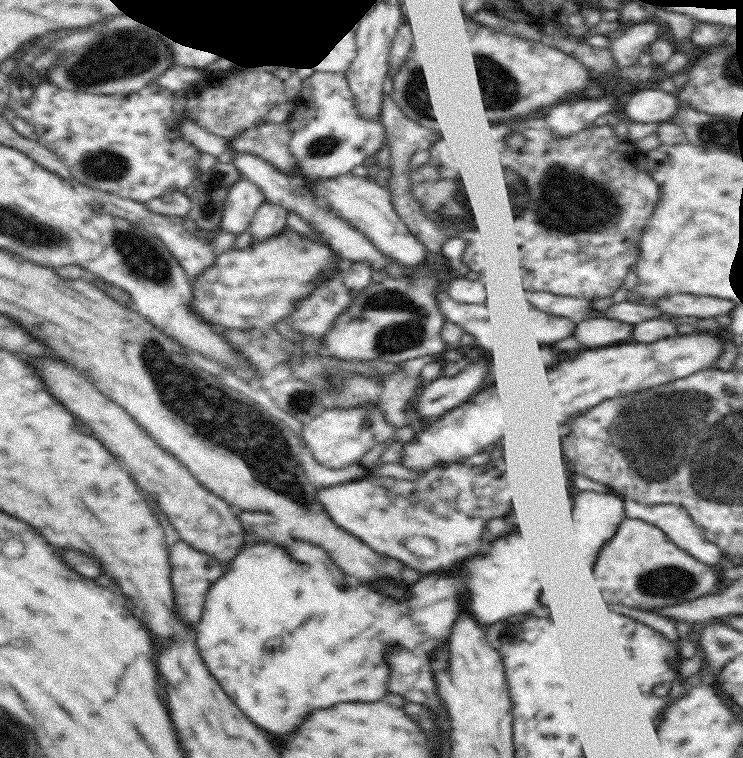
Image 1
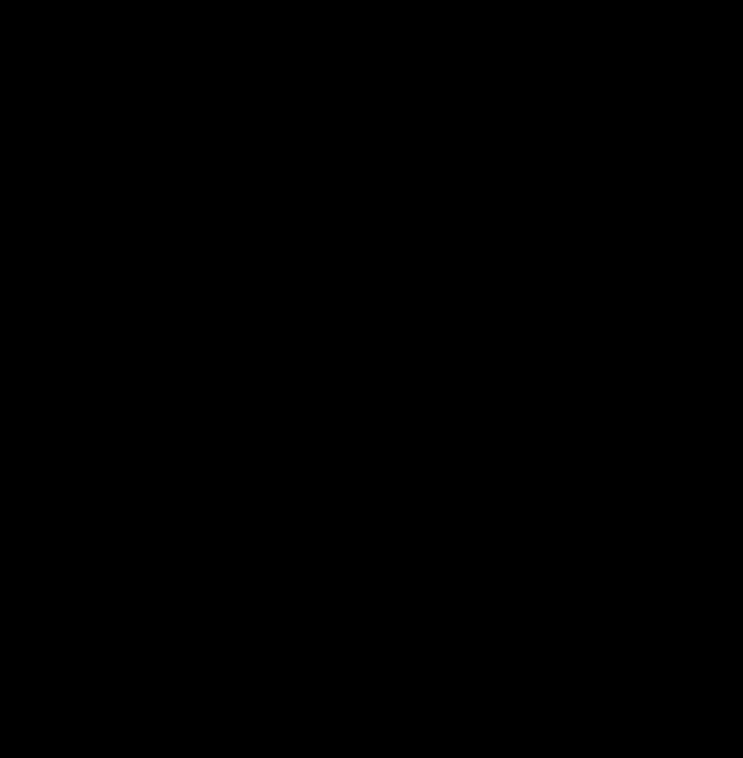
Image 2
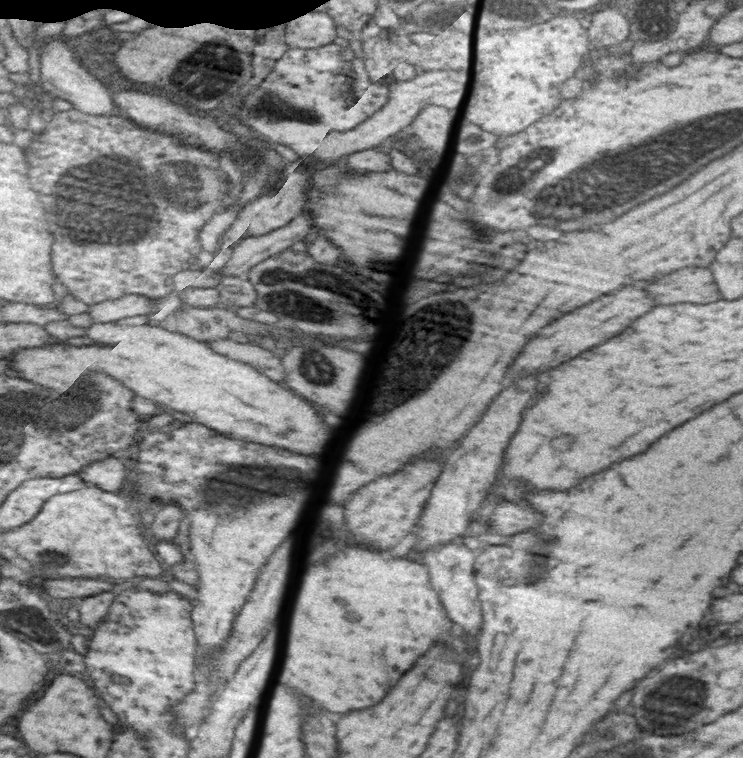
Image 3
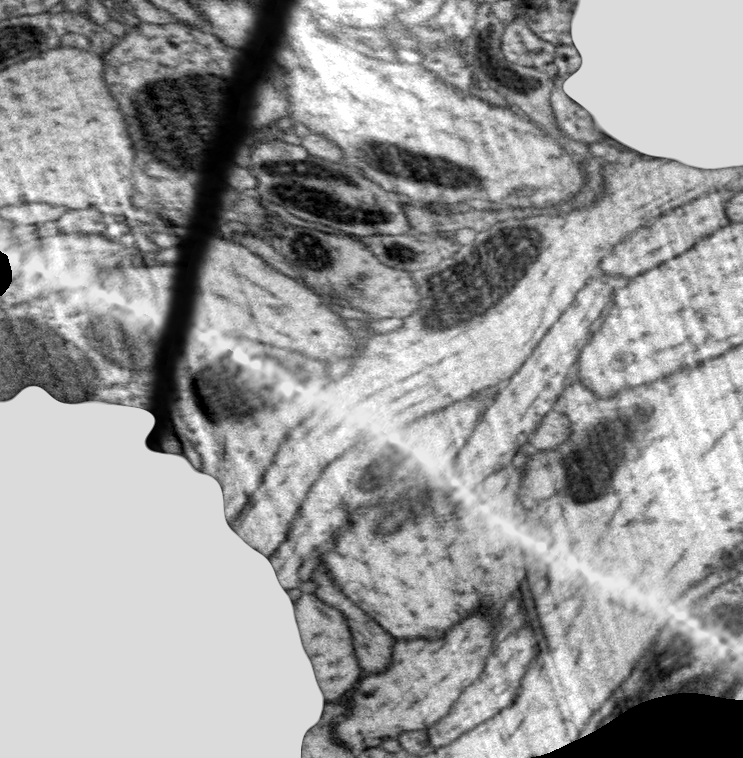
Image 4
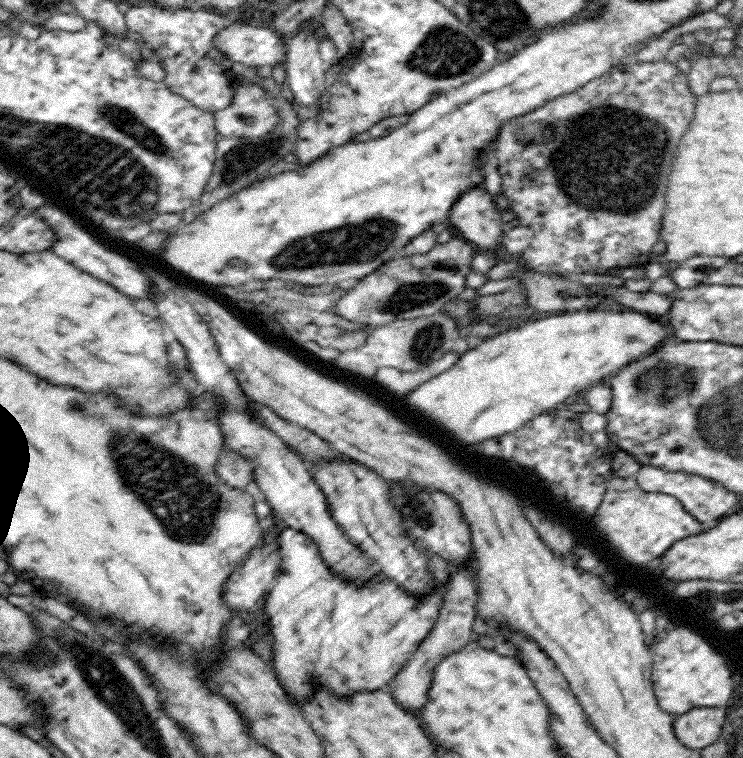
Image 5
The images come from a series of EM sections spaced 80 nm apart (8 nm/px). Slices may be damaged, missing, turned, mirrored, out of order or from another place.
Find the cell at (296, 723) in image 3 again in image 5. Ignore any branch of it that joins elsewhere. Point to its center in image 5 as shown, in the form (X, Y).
(479, 705)

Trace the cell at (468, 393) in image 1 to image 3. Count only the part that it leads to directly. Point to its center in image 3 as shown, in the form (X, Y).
(260, 356)

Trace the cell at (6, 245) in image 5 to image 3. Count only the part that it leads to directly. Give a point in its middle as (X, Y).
(692, 286)

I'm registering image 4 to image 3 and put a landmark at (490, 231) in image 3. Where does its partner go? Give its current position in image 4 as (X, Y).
(560, 148)

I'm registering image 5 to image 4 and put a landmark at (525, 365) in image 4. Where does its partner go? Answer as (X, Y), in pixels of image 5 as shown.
(257, 405)

